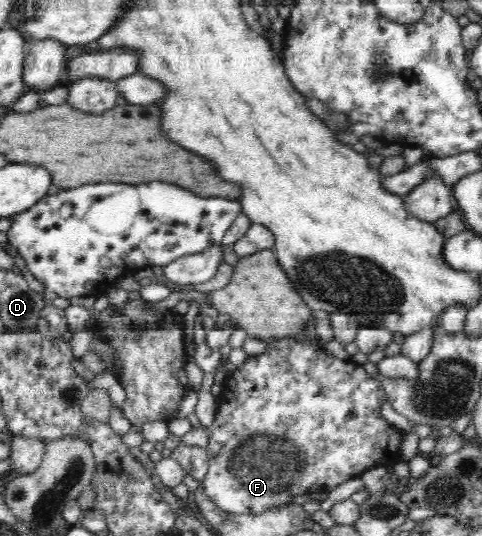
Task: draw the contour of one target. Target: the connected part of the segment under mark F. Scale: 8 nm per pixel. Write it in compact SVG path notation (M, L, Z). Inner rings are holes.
M300 332L296 336L287 336L279 341L271 341L269 343L269 351L263 355L253 355L245 361L245 365L241 369L237 369L235 373L231 373L229 381L222 387L222 393L218 399L218 411L215 422L211 428L207 430L207 453L209 456L209 467L207 475L201 480L204 493L211 498L219 509L231 512L233 514L261 514L267 509L273 507L287 506L291 503L293 495L305 495L312 492L325 492L325 489L331 489L359 473L363 473L369 467L379 467L379 465L395 465L399 463L399 447L401 447L401 433L397 429L393 429L383 417L381 417L381 403L388 401L387 393L383 390L379 381L371 379L364 367L352 363L345 363L338 357L327 353L326 349L319 344L319 336L316 332L305 334Z

